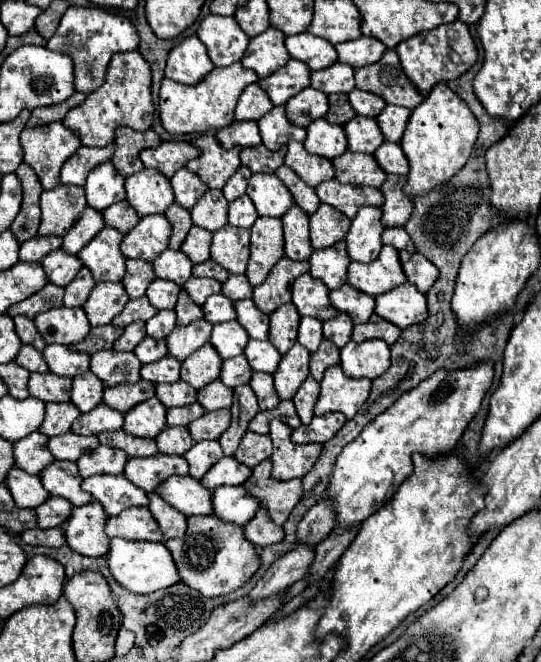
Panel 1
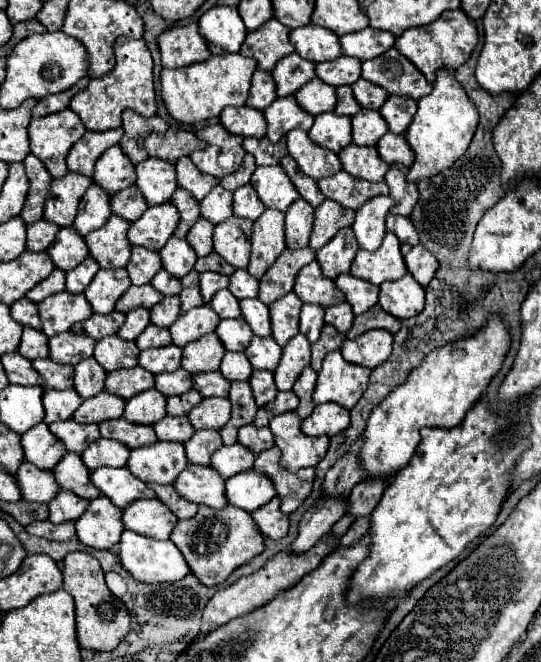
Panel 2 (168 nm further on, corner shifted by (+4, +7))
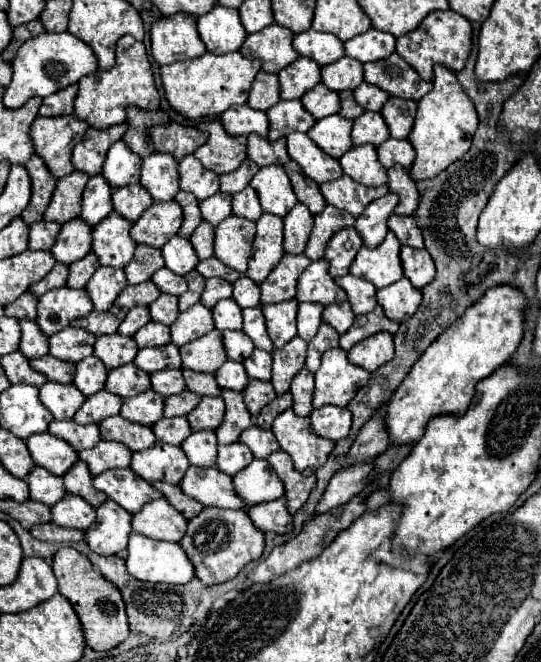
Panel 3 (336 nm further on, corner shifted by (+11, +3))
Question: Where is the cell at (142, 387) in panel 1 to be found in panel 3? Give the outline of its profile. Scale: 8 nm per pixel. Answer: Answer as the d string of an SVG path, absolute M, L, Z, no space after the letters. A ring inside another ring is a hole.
M126 364L108 372L106 390L120 398L136 396L148 388L150 388L150 376L140 368L136 368L134 364Z

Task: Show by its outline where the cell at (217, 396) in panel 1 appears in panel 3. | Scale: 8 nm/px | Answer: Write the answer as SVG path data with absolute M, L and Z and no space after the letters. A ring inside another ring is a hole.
M182 370L186 388L192 390L198 396L218 396L220 386L214 380L214 374L202 374L202 372L192 372L192 370Z

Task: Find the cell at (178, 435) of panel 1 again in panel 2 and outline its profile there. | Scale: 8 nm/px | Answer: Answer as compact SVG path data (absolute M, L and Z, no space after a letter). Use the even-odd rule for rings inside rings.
M165 416L153 428L159 440L171 440L171 442L187 442L195 432L187 416Z

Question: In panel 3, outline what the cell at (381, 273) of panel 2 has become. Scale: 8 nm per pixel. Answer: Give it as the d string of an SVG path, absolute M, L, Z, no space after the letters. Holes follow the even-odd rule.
M388 232L378 248L362 246L350 266L350 274L370 280L376 288L398 282L404 274L400 264L400 242L396 240L396 236Z

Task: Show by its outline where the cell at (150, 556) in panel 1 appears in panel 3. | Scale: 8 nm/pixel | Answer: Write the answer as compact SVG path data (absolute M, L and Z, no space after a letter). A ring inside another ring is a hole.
M130 534L126 568L136 580L186 584L194 578L194 568L176 542L160 542L142 534Z

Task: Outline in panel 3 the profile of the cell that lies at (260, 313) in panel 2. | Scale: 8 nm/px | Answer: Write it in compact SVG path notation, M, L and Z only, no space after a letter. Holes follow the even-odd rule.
M244 308L244 310L242 310L242 316L244 316L244 328L242 328L242 330L252 338L254 346L272 352L274 346L272 346L272 342L270 342L270 338L268 338L266 326L264 326L262 308Z

